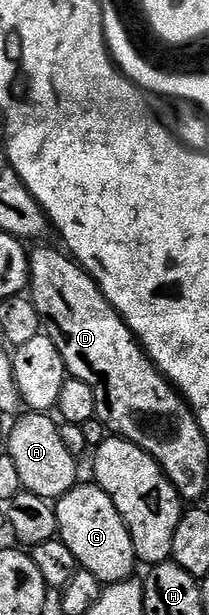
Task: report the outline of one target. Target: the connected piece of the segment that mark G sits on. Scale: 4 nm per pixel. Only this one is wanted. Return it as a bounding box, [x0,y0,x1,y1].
[55,482,138,585]

